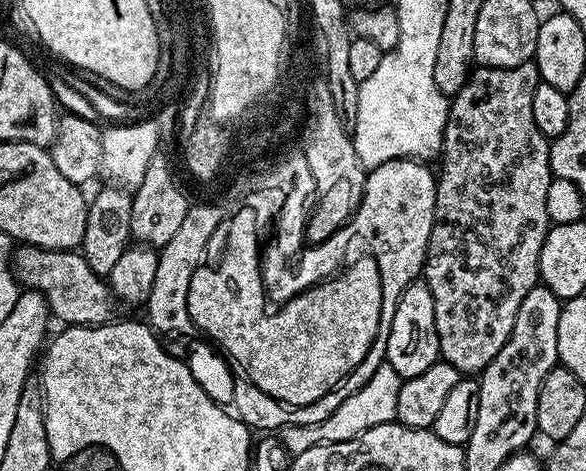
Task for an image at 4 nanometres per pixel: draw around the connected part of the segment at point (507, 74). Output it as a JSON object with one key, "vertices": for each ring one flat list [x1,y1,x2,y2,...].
{"vertices":[[535,60,522,63,518,67,490,67,489,65,476,67,469,72,467,83,462,87,462,91,458,91,455,97,451,98,448,106,448,122,444,128,444,148,436,178,434,227,430,231,430,243,424,260,422,280,430,287,430,295,434,295,434,315,438,327,440,356,462,375,483,373,484,368,494,359,494,355,502,351,506,339,510,339,510,331,514,331,514,319,518,319,518,307,522,307,522,299,526,299,526,291,533,289,540,281,540,252,550,228,546,215,546,191,553,179,548,154,549,138,544,137,534,123,534,91,541,83]]}

